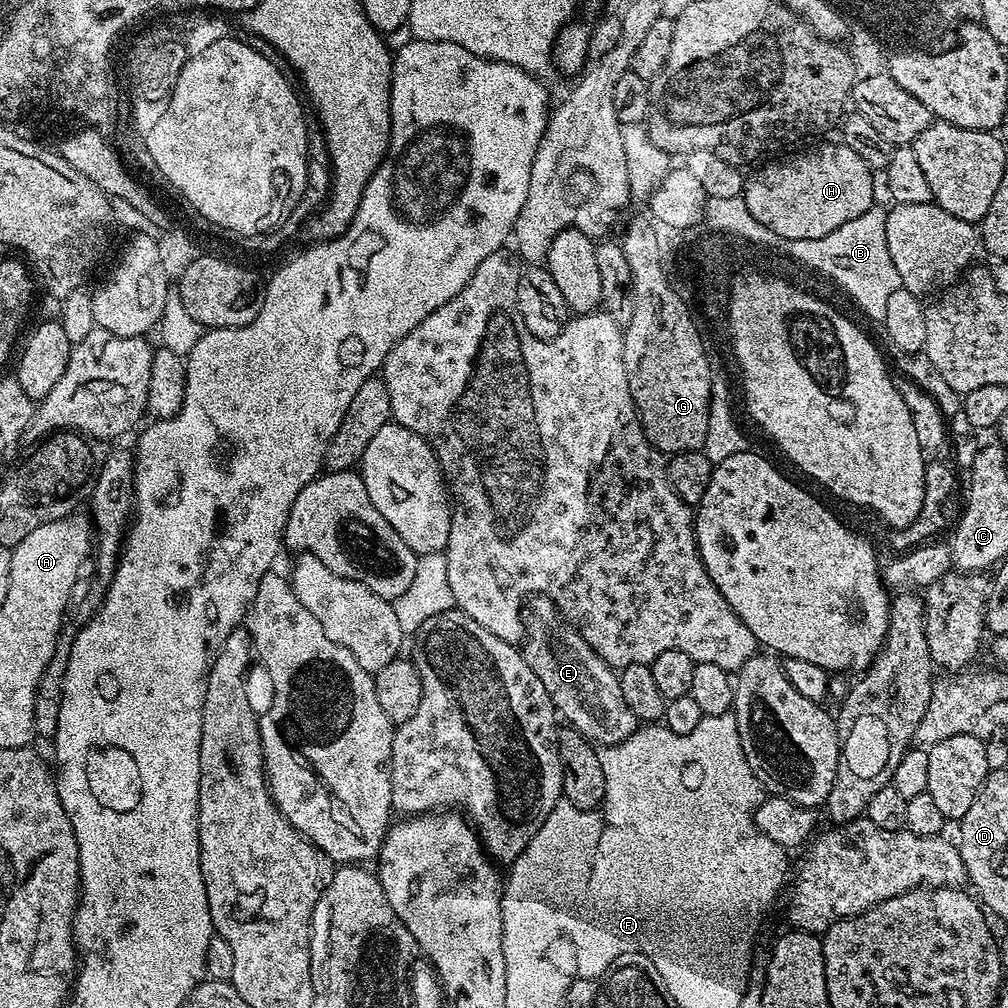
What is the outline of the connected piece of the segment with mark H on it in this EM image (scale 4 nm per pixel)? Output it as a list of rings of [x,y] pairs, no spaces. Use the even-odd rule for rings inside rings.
[[[842,142],[836,144],[820,144],[817,148],[812,148],[809,152],[800,152],[797,156],[788,156],[785,160],[776,160],[773,164],[768,164],[756,177],[749,179],[744,185],[742,193],[743,207],[750,214],[754,214],[754,218],[758,222],[762,222],[762,226],[766,226],[781,241],[790,240],[809,240],[810,238],[822,238],[826,234],[830,234],[830,230],[838,230],[838,226],[842,226],[846,222],[850,222],[854,218],[858,218],[858,214],[865,212],[867,208],[873,207],[872,200],[872,176],[873,169],[866,166],[866,162],[862,162],[862,158],[858,158],[858,154],[854,154],[854,150],[850,150]]]

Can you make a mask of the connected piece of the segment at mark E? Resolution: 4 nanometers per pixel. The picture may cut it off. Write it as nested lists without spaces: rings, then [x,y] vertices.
[[[529,596],[522,615],[524,661],[538,674],[542,686],[546,686],[546,694],[550,694],[557,713],[597,746],[617,744],[636,731],[638,721],[634,710],[622,698],[619,675],[565,621],[558,609],[545,596]]]

